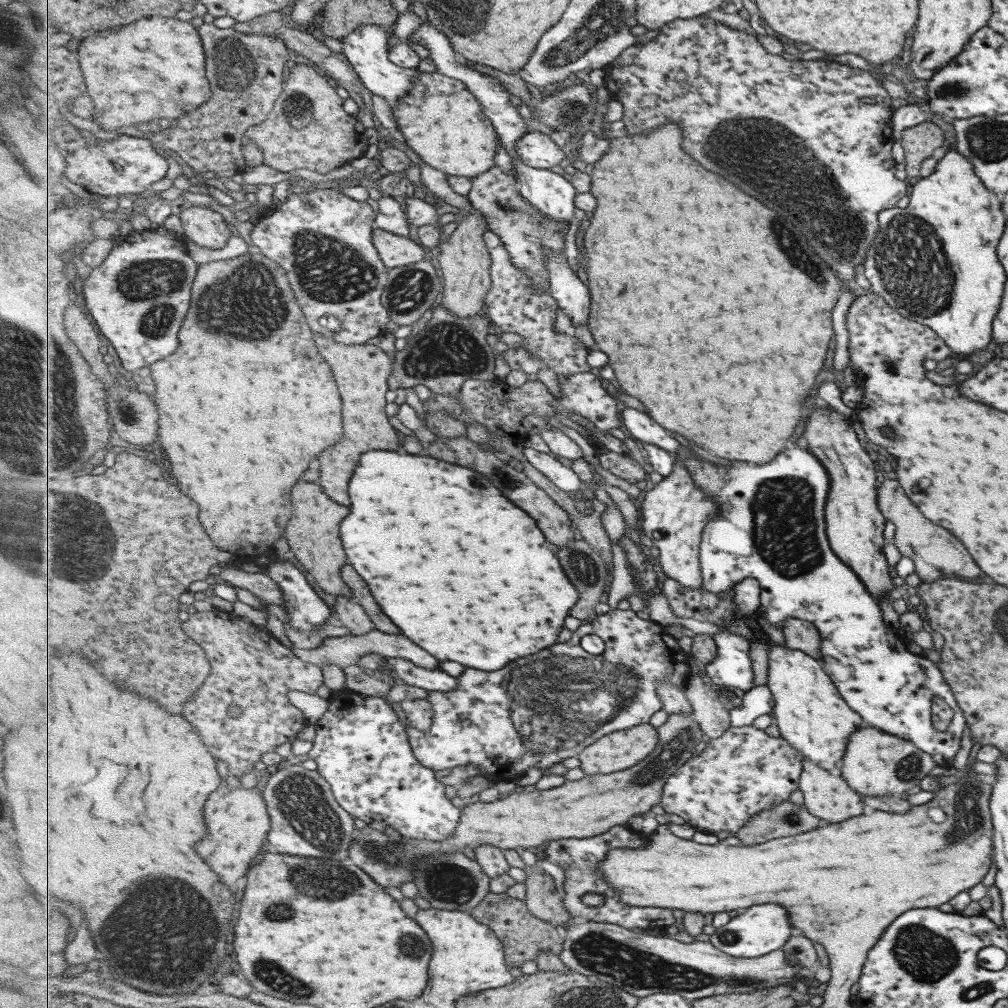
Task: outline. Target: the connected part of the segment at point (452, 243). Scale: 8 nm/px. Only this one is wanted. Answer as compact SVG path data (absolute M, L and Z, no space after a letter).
M480 210L465 213L457 230L448 238L443 237L439 265L445 278L441 304L454 316L472 318L486 311L489 294L493 288L493 253L490 252L486 233L490 230L488 216Z

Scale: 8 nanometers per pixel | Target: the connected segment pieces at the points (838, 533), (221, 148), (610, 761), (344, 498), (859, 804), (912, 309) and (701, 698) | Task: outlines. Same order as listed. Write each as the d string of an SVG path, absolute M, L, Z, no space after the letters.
M819 400L806 424L806 438L811 452L821 460L830 477L830 492L826 498L825 524L830 548L834 554L856 572L870 594L879 603L894 590L890 568L882 552L885 517L878 509L876 470L866 450L860 446L852 426L826 402Z
M215 22L204 23L200 27L202 40L205 41L205 50L208 54L208 72L213 84L214 96L191 114L200 120L200 126L193 130L184 130L171 122L171 127L162 128L159 132L151 132L145 125L132 124L139 127L154 143L160 143L165 148L176 152L194 170L205 175L215 175L219 179L230 179L235 174L243 174L249 167L243 150L244 134L250 126L262 124L268 120L270 112L274 110L280 94L286 86L286 66L292 66L288 44L284 39L268 34L244 34L236 28L220 28Z
M650 723L640 724L637 727L629 728L626 731L610 733L598 739L594 744L586 747L585 751L579 754L581 768L588 775L605 774L620 772L636 767L637 764L648 759L661 744L661 733L658 727Z
M322 335L318 346L322 348L324 358L332 364L336 383L342 388L342 398L346 400L346 440L338 444L338 448L326 452L322 456L322 486L334 500L340 504L352 506L350 498L350 482L354 470L362 462L362 454L370 450L398 450L403 444L403 435L394 428L388 416L388 392L390 392L390 376L394 372L396 360L390 353L372 344L342 344L330 335Z
M808 758L804 762L801 790L808 812L830 824L862 814L864 798L850 788L845 777L820 768Z
M946 150L934 172L914 186L908 206L882 211L879 220L878 232L866 251L863 266L870 290L883 296L904 318L930 327L951 348L952 354L969 359L974 352L984 350L993 338L992 324L1007 278L997 255L997 244L1007 222L1002 212L1002 197L990 193L982 185L966 156L956 150Z
M692 674L685 689L695 708L696 719L709 737L720 738L733 727L726 700L716 695L712 686L704 683L700 675Z

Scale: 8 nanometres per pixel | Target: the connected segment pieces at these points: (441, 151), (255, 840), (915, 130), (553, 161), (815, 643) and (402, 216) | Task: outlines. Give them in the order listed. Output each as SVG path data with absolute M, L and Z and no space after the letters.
M439 70L431 73L420 71L420 78L414 81L414 90L402 98L393 113L398 128L416 152L420 152L419 155L430 165L454 176L474 179L496 167L497 128L468 84Z
M224 782L210 797L210 808L206 808L206 816L210 816L210 840L202 844L202 856L206 856L206 860L210 860L210 864L222 872L222 878L238 892L238 880L249 874L252 862L263 851L273 831L268 801L264 792L260 792L257 787L244 788L240 785L230 788Z
M924 121L902 132L907 176L918 176L920 166L944 144L943 127L936 121Z
M531 131L518 142L518 153L534 168L549 169L566 165L568 156L548 134Z
M790 618L790 620L784 622L783 631L786 636L786 644L790 648L807 652L811 657L815 657L822 662L822 649L820 649L822 637L820 637L814 623L798 618Z
M388 195L382 196L379 201L378 219L376 228L394 232L402 236L410 236L410 220L405 208L402 208L400 199Z

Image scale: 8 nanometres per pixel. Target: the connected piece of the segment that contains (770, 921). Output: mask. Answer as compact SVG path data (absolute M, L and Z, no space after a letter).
M766 904L758 908L750 908L750 912L740 912L742 916L732 919L730 924L717 929L711 941L722 951L738 957L763 957L784 949L793 938L792 922L788 910L780 904Z

